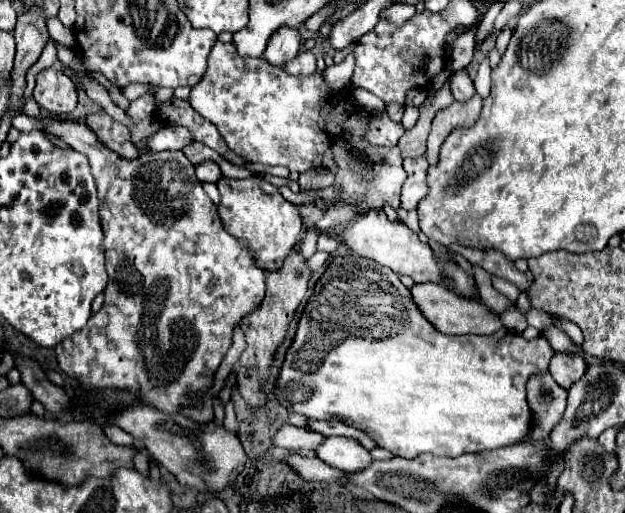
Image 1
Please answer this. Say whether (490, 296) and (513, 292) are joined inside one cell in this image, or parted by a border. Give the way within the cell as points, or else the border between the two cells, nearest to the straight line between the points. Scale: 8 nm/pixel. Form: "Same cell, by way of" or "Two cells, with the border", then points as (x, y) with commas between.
Two cells, with the border (492, 276), (492, 282), (495, 286), (495, 289), (497, 289), (497, 291), (500, 291), (503, 295), (507, 296), (512, 302), (515, 303)

